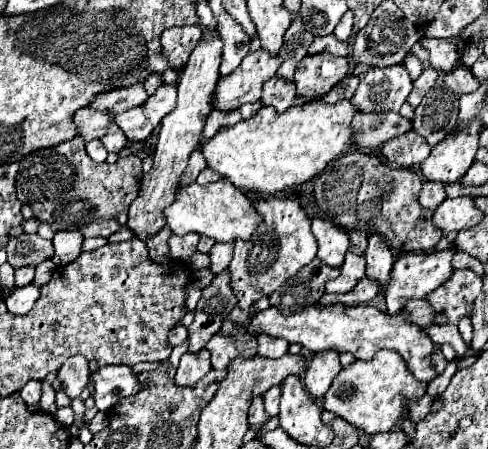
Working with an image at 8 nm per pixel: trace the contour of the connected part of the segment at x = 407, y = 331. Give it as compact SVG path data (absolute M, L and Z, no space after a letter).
M312 304L308 308L304 308L302 312L284 316L280 314L278 308L270 306L264 312L258 312L250 318L246 332L250 334L270 334L274 338L284 338L288 342L296 342L302 344L304 348L312 350L312 352L320 352L320 350L328 350L334 348L340 354L342 352L350 352L354 354L356 360L370 360L378 350L388 348L398 352L408 370L414 374L416 380L420 382L432 382L438 374L436 370L432 370L432 362L430 362L430 354L434 350L434 342L416 326L416 324L408 324L404 314L384 314L378 308L372 306L342 306L342 304L332 304L332 306L318 306Z

